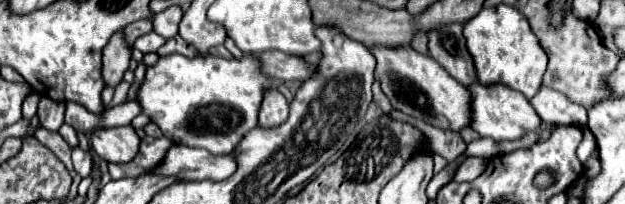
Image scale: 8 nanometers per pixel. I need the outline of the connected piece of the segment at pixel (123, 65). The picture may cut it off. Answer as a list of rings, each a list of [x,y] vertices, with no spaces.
[[[121,29],[111,37],[111,41],[103,49],[103,79],[107,85],[117,85],[123,79],[123,73],[129,69],[131,47],[125,39],[125,31]]]

